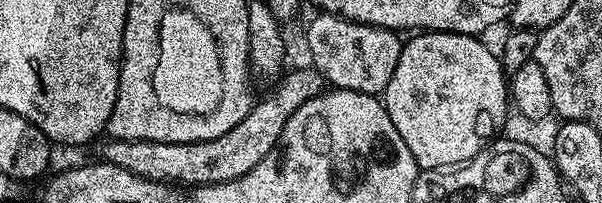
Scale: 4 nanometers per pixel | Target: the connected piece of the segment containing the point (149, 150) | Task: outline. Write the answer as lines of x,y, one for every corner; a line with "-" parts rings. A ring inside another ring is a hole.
314,67
295,68
291,73
278,81
279,85
268,94
264,100
256,99
251,105
245,118
237,122
233,130
221,134
221,138
212,140
198,140
190,144
166,144
152,140
116,140
108,139
108,144
103,148
102,159
113,166
121,166
141,178
176,182
178,185
198,186
200,184
220,184
229,182
233,178
241,178
273,150
273,146
281,138
281,130
293,118
293,114
305,102
324,91
325,81
-
284,79
284,80
283,80
-
283,80
283,81
282,81
-
177,180
177,181
175,181

